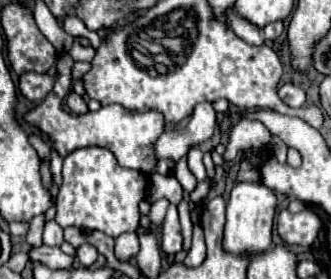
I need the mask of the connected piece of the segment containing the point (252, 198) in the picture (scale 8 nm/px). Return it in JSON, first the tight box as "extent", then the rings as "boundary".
{"extent":[223,181,277,253],"boundary":[[[243,181],[237,183],[231,191],[229,203],[227,203],[227,223],[225,223],[225,237],[223,247],[229,253],[261,253],[271,247],[271,227],[275,217],[277,199],[263,181]]]}

